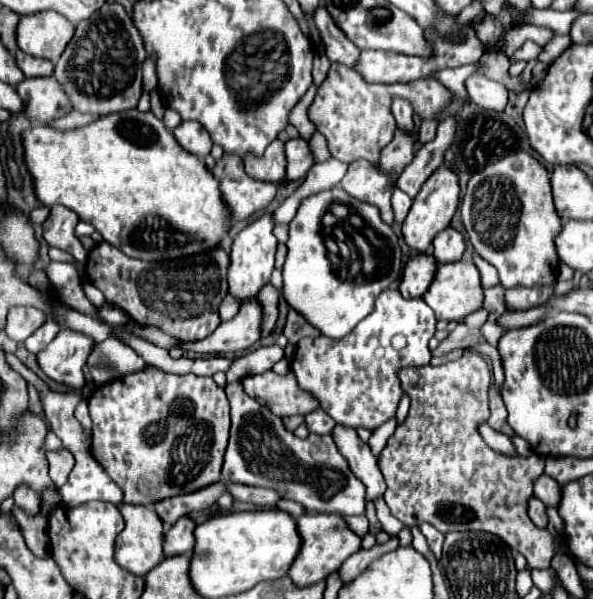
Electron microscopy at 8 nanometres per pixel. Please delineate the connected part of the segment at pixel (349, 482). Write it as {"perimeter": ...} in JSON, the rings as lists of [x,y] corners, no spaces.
{"perimeter":[[[228,383],[226,395],[230,401],[232,427],[230,427],[230,443],[228,443],[228,449],[224,455],[224,467],[222,467],[224,481],[274,489],[276,493],[280,493],[282,499],[300,503],[306,509],[306,513],[338,513],[342,517],[364,513],[364,509],[366,509],[364,485],[360,481],[356,481],[356,477],[352,475],[348,461],[340,455],[332,435],[312,435],[310,433],[306,439],[298,439],[294,433],[290,433],[284,427],[280,417],[276,417],[268,407],[260,405],[250,395],[246,395],[242,383]]]}

